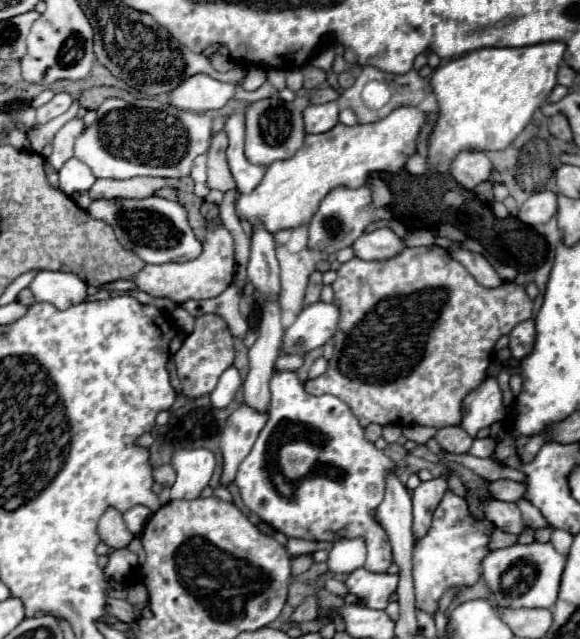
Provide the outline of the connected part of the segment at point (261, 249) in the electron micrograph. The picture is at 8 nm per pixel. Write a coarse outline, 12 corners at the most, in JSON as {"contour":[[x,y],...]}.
{"contour":[[255,223],[247,277],[263,297],[279,295],[273,235]]}

